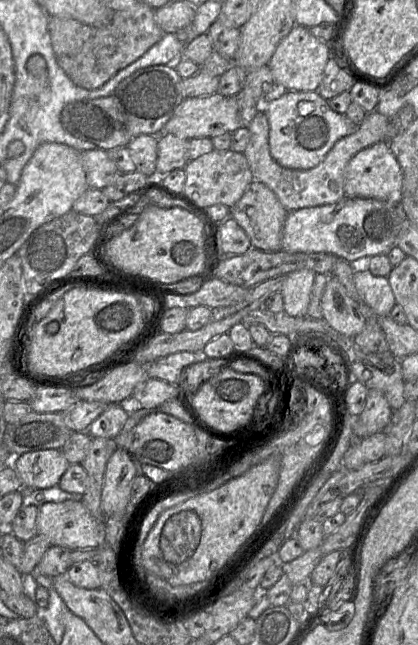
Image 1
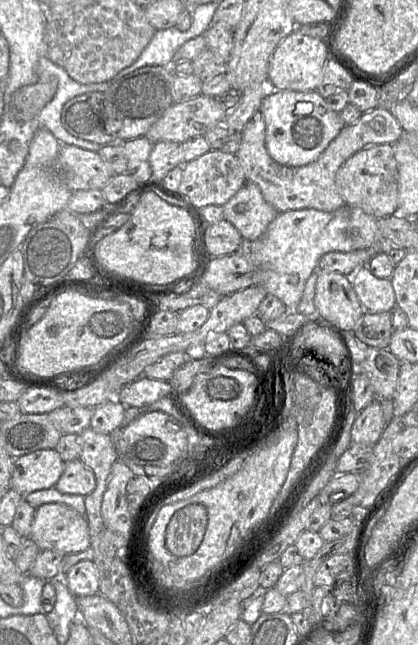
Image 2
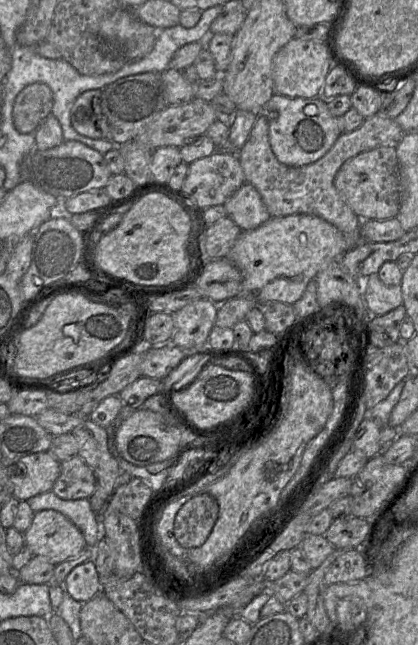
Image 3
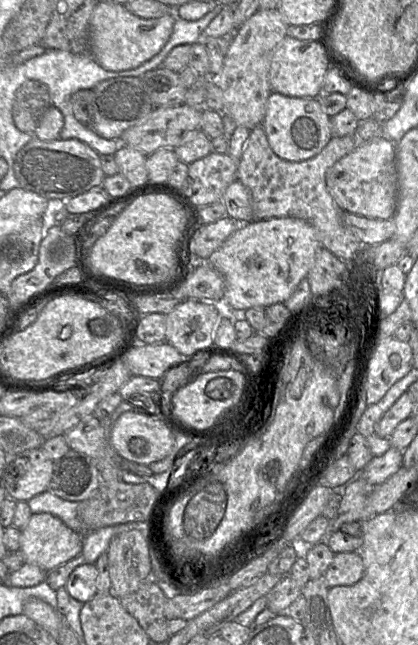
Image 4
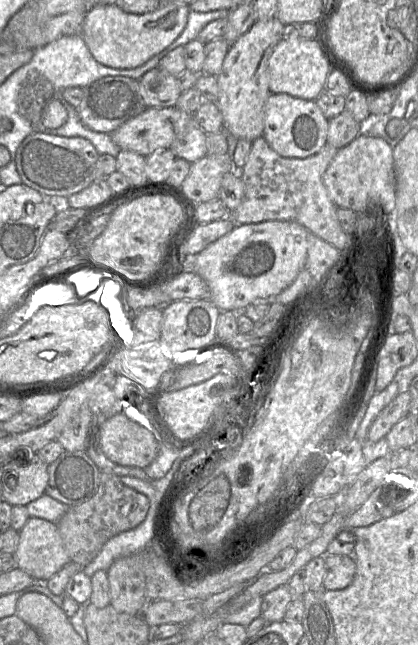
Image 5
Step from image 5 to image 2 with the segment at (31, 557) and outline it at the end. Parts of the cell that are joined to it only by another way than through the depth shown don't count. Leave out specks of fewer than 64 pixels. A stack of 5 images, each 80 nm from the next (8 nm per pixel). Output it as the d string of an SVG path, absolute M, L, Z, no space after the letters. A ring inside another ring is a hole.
M61 503L43 504L36 509L29 537L41 551L52 550L64 555L79 553L91 547L91 537L86 517Z

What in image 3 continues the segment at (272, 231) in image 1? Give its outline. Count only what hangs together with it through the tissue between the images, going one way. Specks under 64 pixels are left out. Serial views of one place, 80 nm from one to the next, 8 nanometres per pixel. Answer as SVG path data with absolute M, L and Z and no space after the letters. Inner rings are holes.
M247 182L228 198L224 203L224 207L226 216L241 231L253 230L271 218L259 192Z

